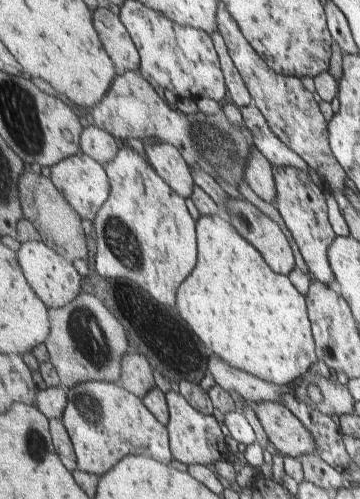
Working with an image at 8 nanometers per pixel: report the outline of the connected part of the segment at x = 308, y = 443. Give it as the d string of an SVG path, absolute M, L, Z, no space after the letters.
M262 401L254 406L272 444L281 455L300 458L316 452L309 428L286 405L280 401Z

